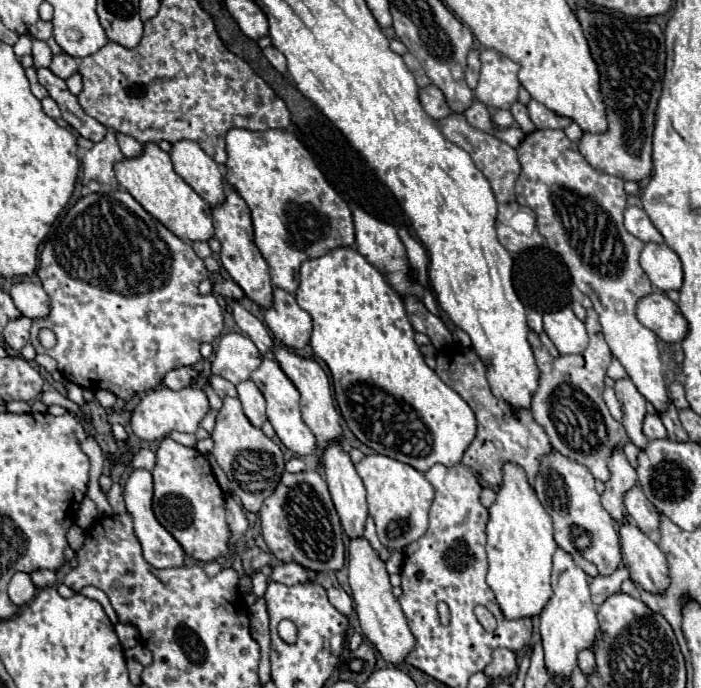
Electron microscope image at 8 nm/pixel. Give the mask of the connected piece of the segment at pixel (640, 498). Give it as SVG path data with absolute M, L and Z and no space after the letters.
M636 485L624 493L624 507L630 515L630 519L644 531L652 531L658 529L658 511L654 509L654 505L650 505L650 501L646 501L646 495L642 493L642 489L638 489Z

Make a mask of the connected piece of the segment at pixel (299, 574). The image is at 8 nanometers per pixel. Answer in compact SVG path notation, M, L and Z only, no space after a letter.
M284 563L284 565L274 567L272 575L268 579L274 583L284 583L284 585L292 587L292 585L298 585L312 577L316 577L316 573L310 573L308 569L302 569L300 565L294 565L294 563Z

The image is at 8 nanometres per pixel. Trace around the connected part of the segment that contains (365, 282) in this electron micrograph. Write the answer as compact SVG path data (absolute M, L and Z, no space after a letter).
M334 249L324 257L304 261L296 301L312 317L310 347L326 361L332 373L338 407L350 431L364 445L422 473L436 463L454 467L462 461L464 451L476 437L474 413L468 403L424 363L400 295L374 265L354 249Z

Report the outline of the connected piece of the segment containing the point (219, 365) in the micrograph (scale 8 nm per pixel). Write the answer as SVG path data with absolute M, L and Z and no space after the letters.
M226 333L220 339L216 357L212 361L212 375L220 375L230 383L240 383L262 363L256 345L242 333Z

